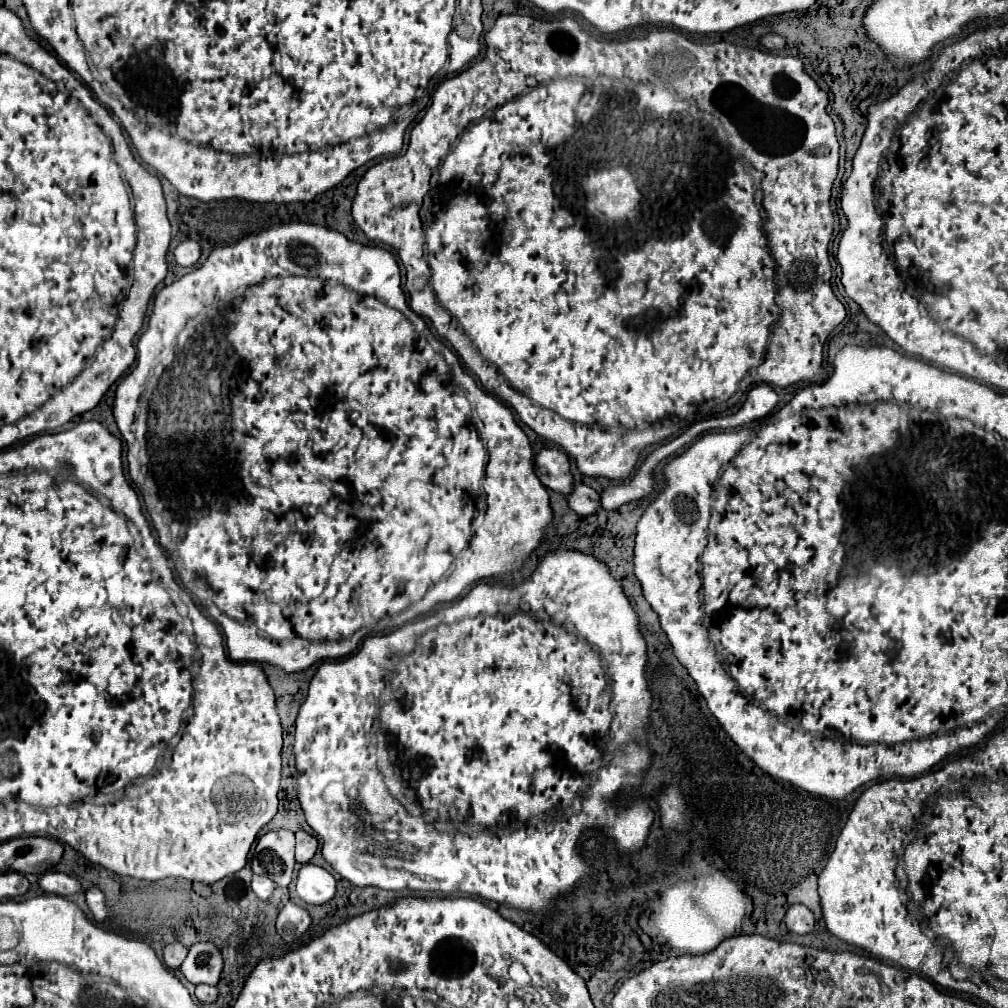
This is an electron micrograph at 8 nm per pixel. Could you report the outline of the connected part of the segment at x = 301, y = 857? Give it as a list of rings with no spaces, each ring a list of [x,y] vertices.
[[[296,831],[296,861],[310,863],[314,853],[318,851],[318,839],[306,831]]]

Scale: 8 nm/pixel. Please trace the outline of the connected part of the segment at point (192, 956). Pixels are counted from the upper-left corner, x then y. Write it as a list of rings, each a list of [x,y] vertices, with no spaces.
[[[200,941],[190,947],[188,957],[180,965],[180,971],[186,977],[186,981],[194,985],[200,985],[200,983],[218,985],[222,967],[224,967],[224,959],[220,949],[210,941]]]

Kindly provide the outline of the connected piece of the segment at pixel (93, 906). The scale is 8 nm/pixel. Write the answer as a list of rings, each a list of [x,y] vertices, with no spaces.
[[[90,887],[86,891],[86,903],[94,915],[96,921],[106,921],[108,919],[108,907],[106,907],[106,897],[98,887]]]

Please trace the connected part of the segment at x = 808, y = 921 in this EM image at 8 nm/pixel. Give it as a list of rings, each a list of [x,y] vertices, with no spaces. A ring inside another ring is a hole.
[[[790,905],[786,911],[786,917],[784,917],[784,923],[786,923],[788,931],[798,933],[798,935],[806,935],[814,927],[814,915],[804,905]]]

